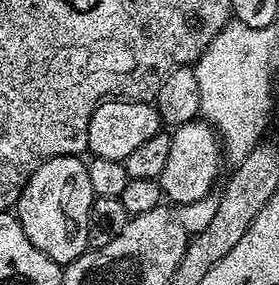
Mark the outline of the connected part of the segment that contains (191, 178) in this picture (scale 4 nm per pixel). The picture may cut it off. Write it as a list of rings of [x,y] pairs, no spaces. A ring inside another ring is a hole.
[[[194,120],[182,126],[172,127],[169,139],[171,149],[159,179],[162,195],[177,206],[210,197],[214,193],[213,185],[216,184],[217,177],[218,182],[222,177],[223,151],[217,131],[204,120]]]

